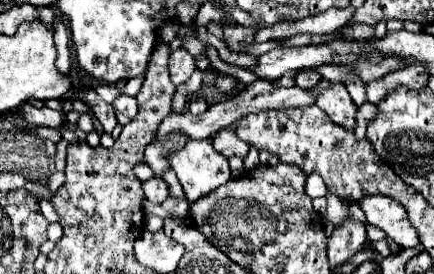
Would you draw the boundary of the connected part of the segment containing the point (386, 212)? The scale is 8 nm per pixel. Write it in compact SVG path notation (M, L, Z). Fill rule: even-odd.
M368 195L358 201L360 209L364 211L370 225L382 229L390 239L394 239L402 249L416 247L418 235L416 229L412 229L406 211L398 201L386 195Z

